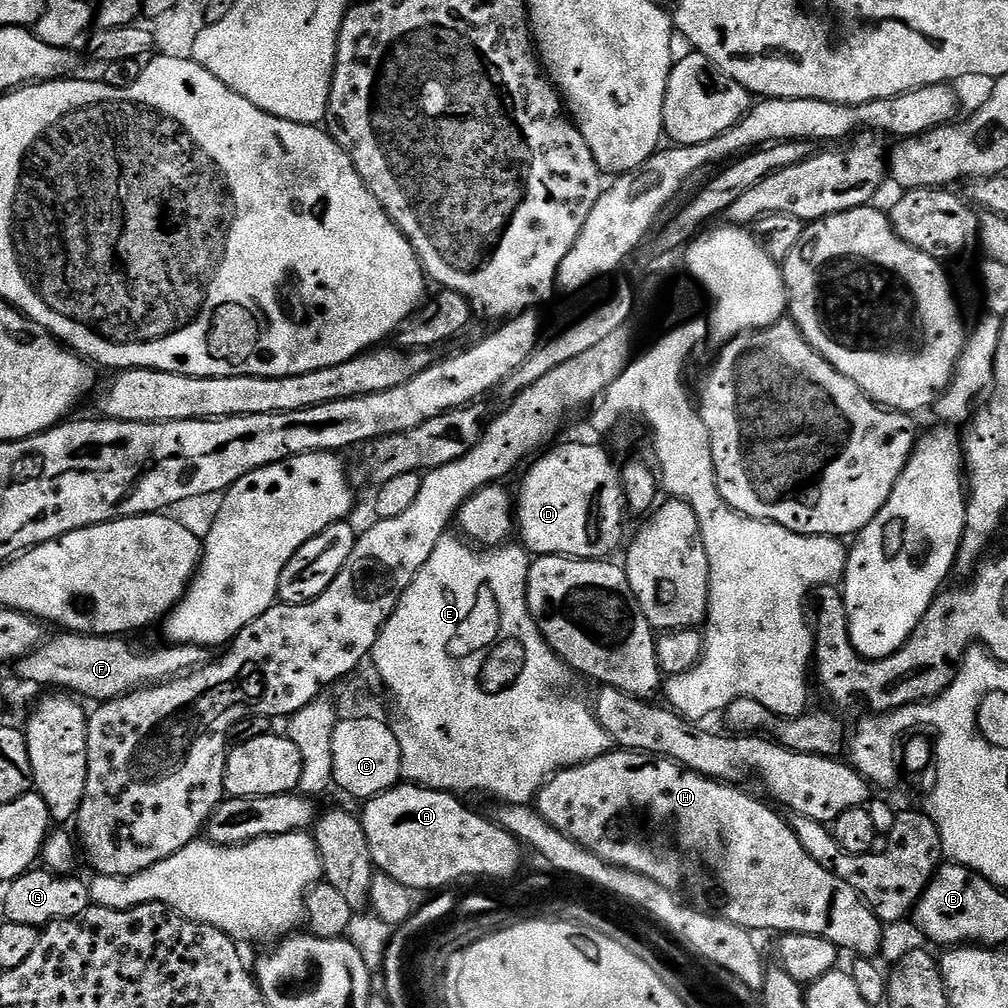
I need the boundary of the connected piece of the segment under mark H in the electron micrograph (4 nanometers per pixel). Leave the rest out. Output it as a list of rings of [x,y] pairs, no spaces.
[[[610,750],[604,756],[599,756],[593,760],[588,760],[584,764],[579,764],[573,768],[562,768],[543,788],[540,789],[539,796],[534,801],[537,812],[550,822],[558,830],[565,832],[571,840],[576,840],[586,850],[590,850],[598,858],[602,858],[608,864],[613,864],[619,868],[625,868],[631,872],[642,874],[658,886],[666,886],[666,890],[675,892],[677,896],[683,898],[687,903],[701,910],[719,910],[725,920],[734,922],[738,926],[747,928],[753,933],[776,931],[776,934],[814,934],[834,942],[834,946],[843,950],[845,953],[856,952],[857,957],[872,958],[877,954],[876,951],[884,944],[885,925],[881,924],[879,918],[870,910],[870,906],[850,886],[847,882],[842,882],[838,874],[830,874],[830,870],[822,870],[806,850],[802,850],[802,842],[794,834],[794,830],[789,826],[787,819],[775,807],[767,808],[760,800],[755,800],[748,792],[743,792],[743,787],[733,786],[728,782],[712,780],[709,776],[703,776],[697,772],[691,772],[684,768],[675,760],[668,760],[664,756],[653,756],[647,752],[629,752],[627,750]]]

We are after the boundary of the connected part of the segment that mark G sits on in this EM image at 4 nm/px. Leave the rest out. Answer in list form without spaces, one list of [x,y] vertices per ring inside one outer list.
[[[36,866],[22,873],[17,880],[11,881],[4,892],[4,917],[7,922],[18,922],[18,926],[34,926],[43,929],[56,920],[74,920],[90,906],[88,884],[80,881],[76,874],[61,874],[44,866]]]

